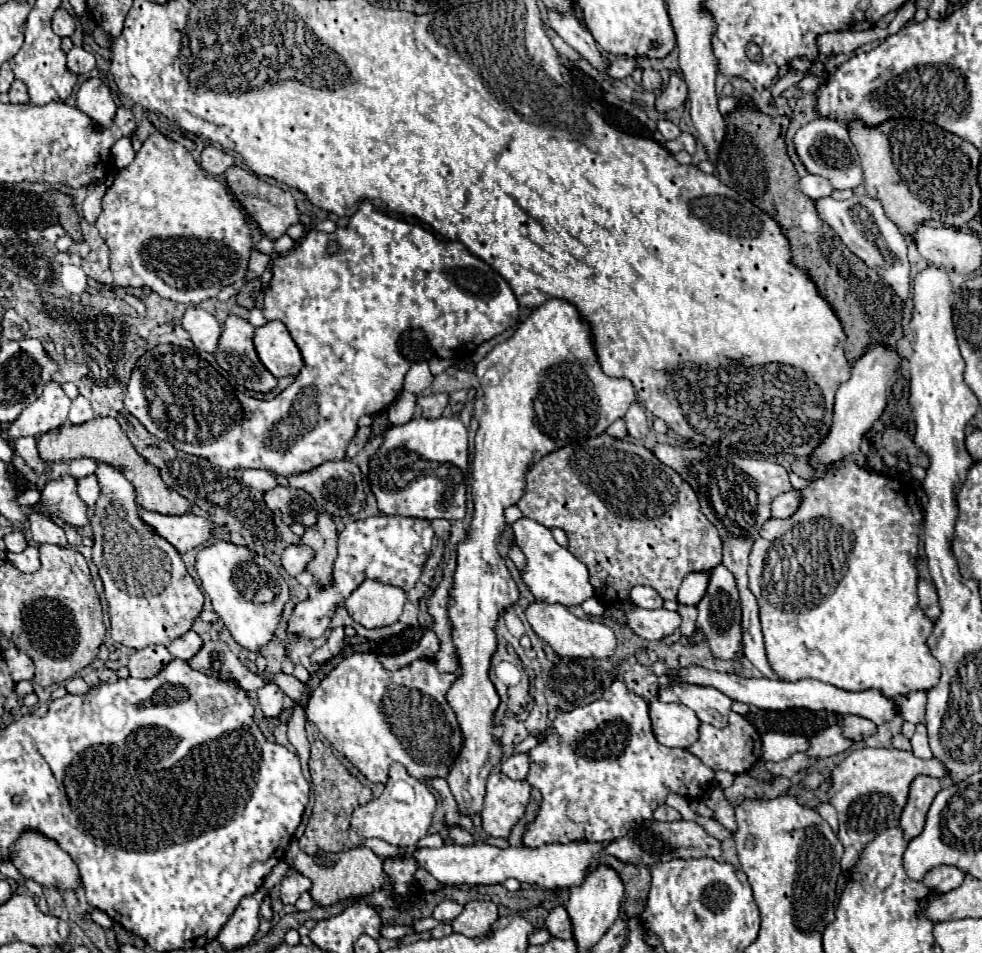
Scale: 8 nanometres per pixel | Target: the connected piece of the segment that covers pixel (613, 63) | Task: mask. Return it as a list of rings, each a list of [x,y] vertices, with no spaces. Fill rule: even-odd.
[[[626,57],[626,59],[610,59],[608,73],[614,79],[624,79],[632,75],[632,71],[638,67],[638,57]]]

